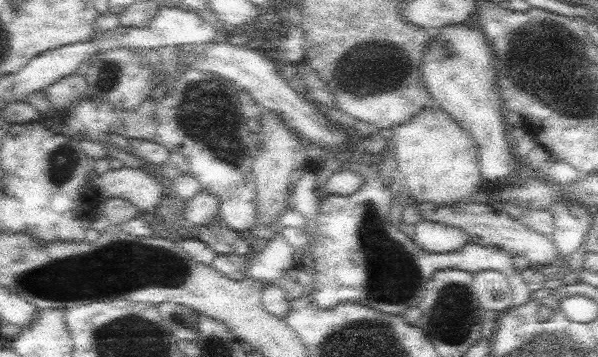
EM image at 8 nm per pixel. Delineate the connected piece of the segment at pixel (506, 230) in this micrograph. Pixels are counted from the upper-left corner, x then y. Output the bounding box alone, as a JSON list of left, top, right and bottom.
[419,200,559,264]

